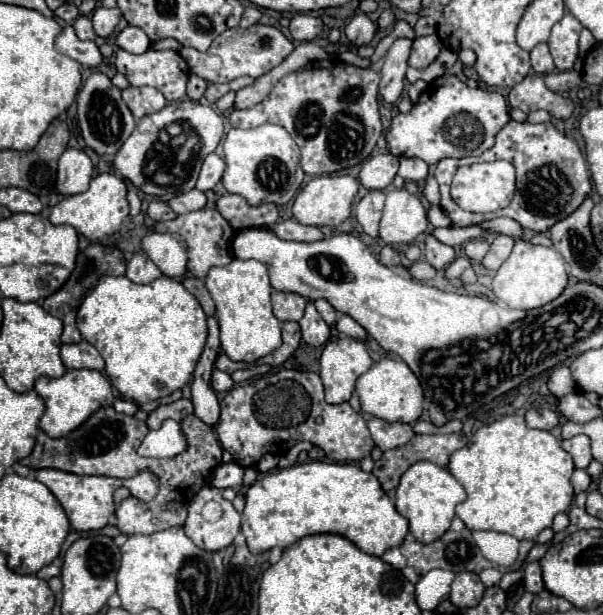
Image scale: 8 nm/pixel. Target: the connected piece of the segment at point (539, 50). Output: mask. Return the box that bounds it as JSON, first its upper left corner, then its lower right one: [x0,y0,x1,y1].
[530,43,554,75]

